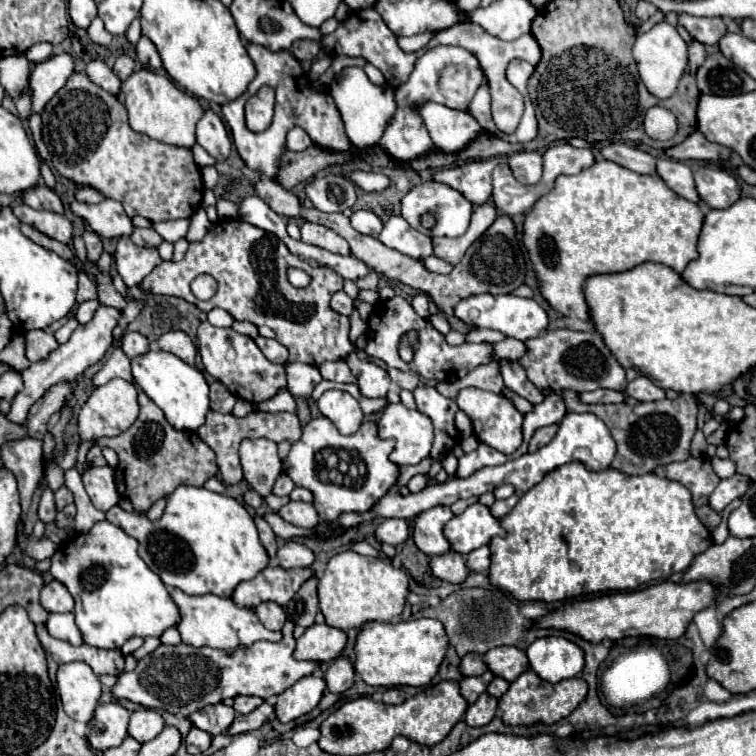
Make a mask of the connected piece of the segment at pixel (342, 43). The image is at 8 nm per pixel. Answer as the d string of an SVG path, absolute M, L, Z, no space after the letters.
M374 9L350 13L350 17L334 33L322 39L322 45L328 55L336 53L336 55L348 55L348 57L364 57L368 63L372 63L374 67L382 71L382 75L386 77L386 83L394 89L408 81L416 59L422 55L422 51L404 53L396 43L396 35L386 27L386 23L382 23L382 17Z

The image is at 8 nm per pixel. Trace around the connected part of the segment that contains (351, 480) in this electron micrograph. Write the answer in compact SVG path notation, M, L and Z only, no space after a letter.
M312 419L302 433L302 439L292 445L284 471L290 479L314 493L314 507L320 519L334 521L342 513L366 512L383 497L400 475L388 455L394 449L392 439L380 439L374 421L364 421L354 435L342 435L330 419Z

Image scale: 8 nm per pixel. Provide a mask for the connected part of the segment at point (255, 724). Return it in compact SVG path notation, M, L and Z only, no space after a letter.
M264 701L258 709L254 709L248 715L236 715L234 723L230 725L228 733L230 735L238 735L238 733L246 733L246 731L254 731L260 729L264 725L264 721L274 713L274 705L270 705L268 701Z

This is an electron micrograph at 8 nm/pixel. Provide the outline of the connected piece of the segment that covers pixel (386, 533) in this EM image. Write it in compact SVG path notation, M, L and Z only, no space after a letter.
M386 519L378 529L376 529L376 539L380 543L390 543L390 545L402 545L408 539L408 523L406 519Z

